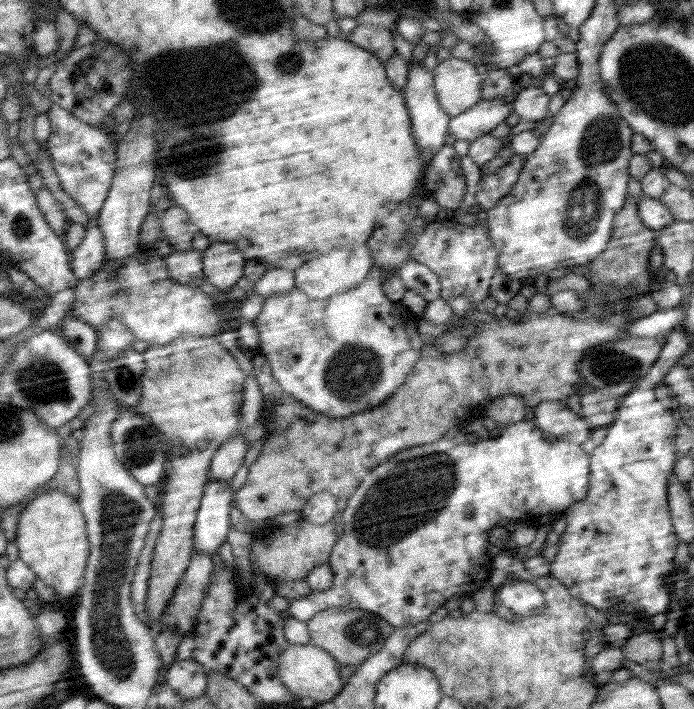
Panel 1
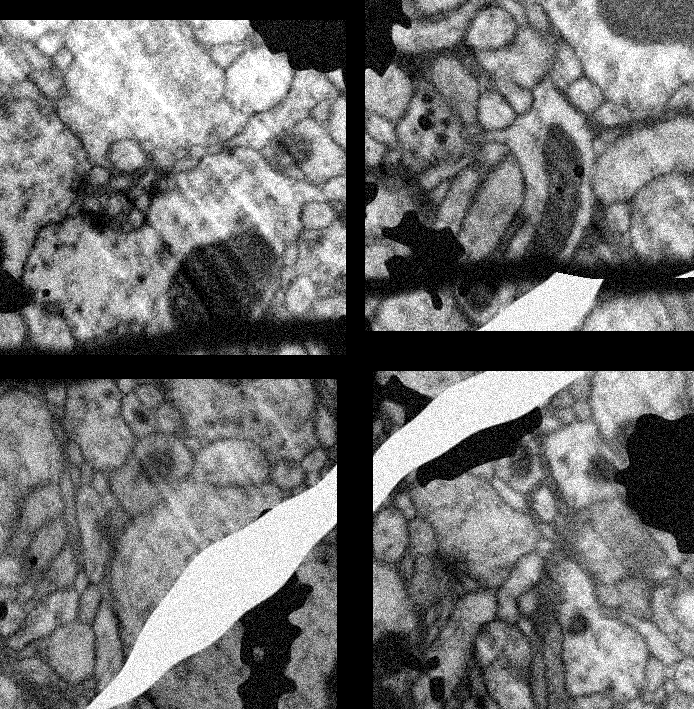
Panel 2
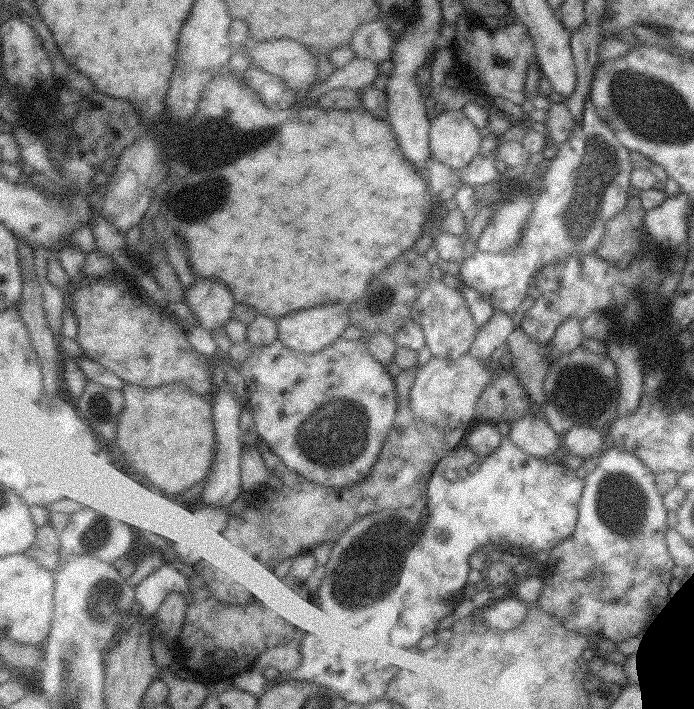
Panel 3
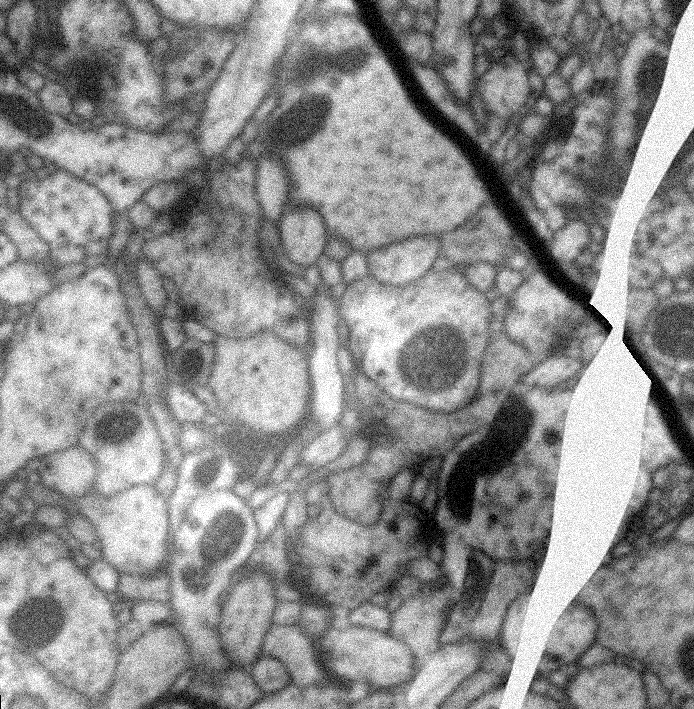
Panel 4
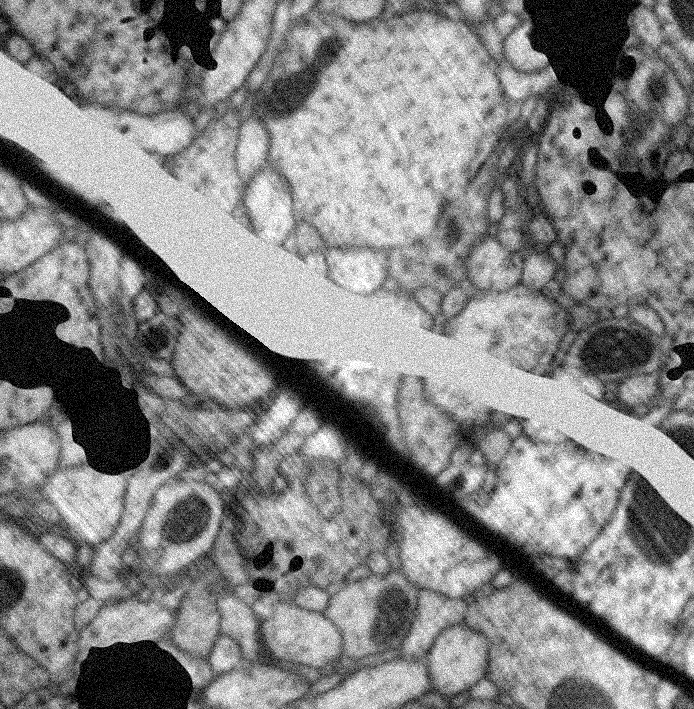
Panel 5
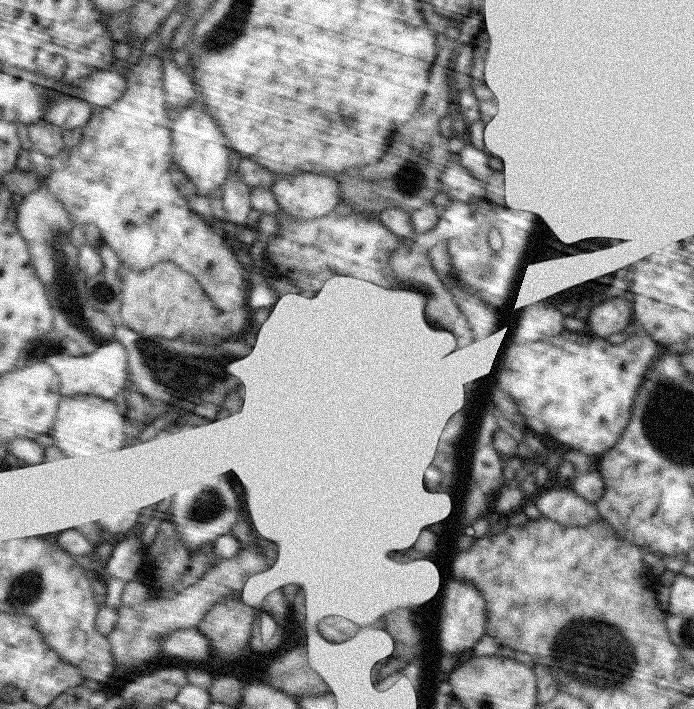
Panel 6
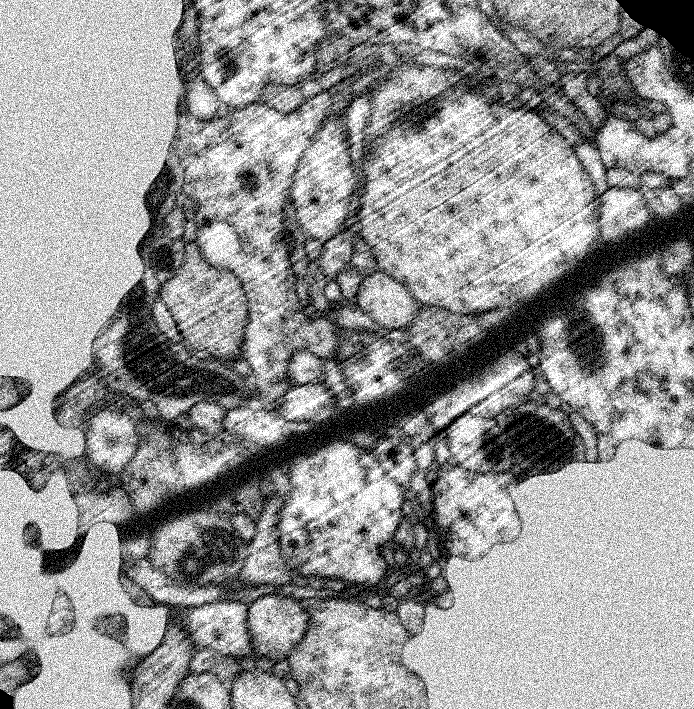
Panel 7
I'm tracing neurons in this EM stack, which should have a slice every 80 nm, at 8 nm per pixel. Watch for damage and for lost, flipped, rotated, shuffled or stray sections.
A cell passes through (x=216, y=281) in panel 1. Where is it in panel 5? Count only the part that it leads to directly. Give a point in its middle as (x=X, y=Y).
(x=269, y=199)

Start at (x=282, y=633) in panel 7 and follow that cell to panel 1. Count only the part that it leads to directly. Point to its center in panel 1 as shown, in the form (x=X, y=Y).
(x=408, y=695)

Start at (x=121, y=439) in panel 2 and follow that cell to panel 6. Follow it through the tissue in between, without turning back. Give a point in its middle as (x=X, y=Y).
(x=458, y=185)

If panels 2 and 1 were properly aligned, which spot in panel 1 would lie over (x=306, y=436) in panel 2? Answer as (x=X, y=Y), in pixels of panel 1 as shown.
(x=268, y=321)

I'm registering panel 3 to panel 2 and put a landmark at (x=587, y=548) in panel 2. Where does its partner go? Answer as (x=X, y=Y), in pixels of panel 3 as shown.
(x=20, y=352)

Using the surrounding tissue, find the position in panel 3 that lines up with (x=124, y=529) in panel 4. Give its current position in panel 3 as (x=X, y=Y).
(x=5, y=589)

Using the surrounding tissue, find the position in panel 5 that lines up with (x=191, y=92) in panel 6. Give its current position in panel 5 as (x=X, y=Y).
(x=267, y=139)

